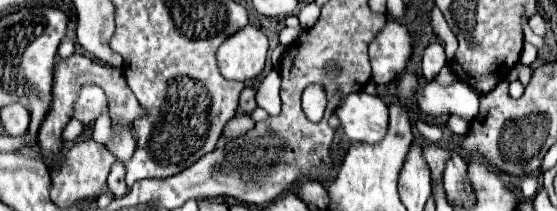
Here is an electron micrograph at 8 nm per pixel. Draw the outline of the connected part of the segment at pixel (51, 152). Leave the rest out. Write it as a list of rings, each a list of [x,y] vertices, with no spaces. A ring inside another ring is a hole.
[[[73,54],[67,60],[57,60],[57,64],[55,64],[55,84],[53,84],[53,104],[51,104],[51,110],[49,110],[45,122],[41,124],[41,130],[39,130],[41,154],[47,156],[47,158],[55,158],[63,148],[61,134],[63,134],[67,122],[71,120],[73,104],[77,100],[77,92],[79,92],[81,84],[95,84],[95,86],[105,90],[105,94],[109,96],[109,104],[111,104],[111,122],[119,124],[119,128],[131,126],[133,120],[143,112],[137,98],[133,96],[133,90],[127,86],[121,68],[95,62],[95,60],[91,60],[89,56],[83,56],[83,54]]]

